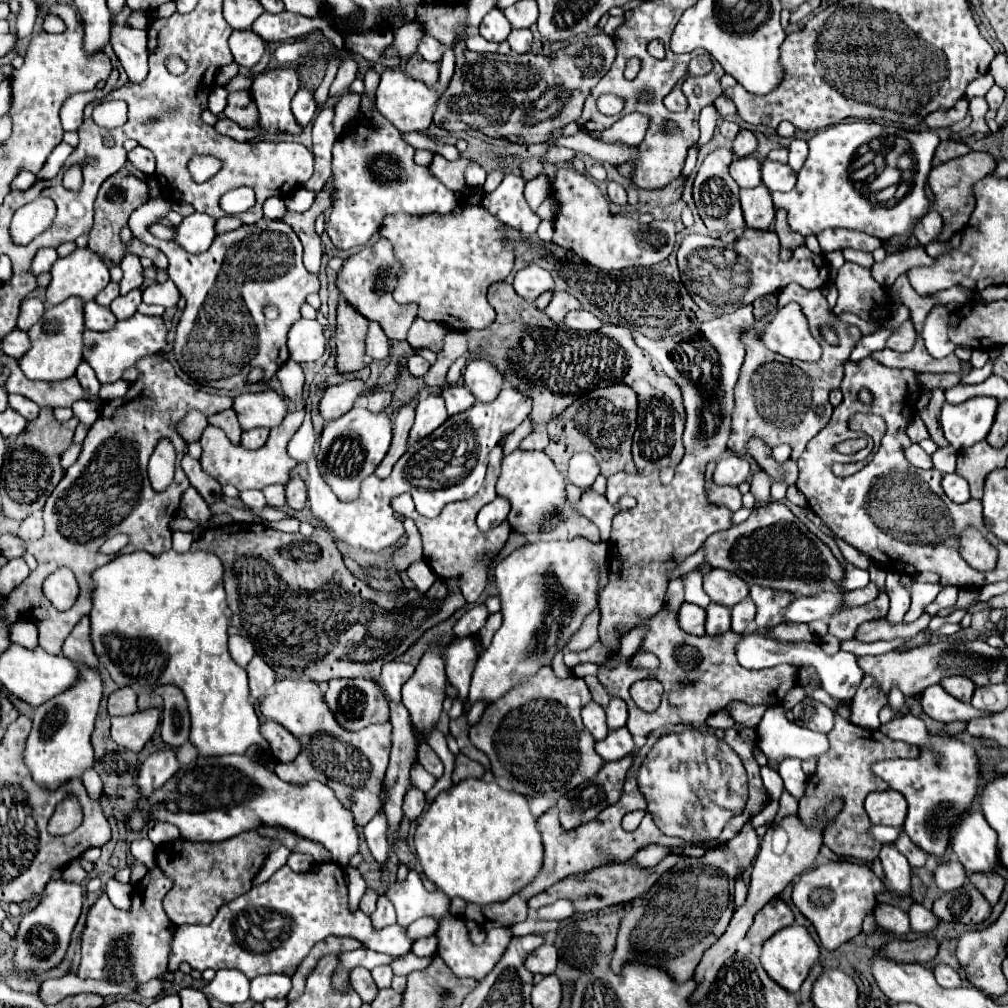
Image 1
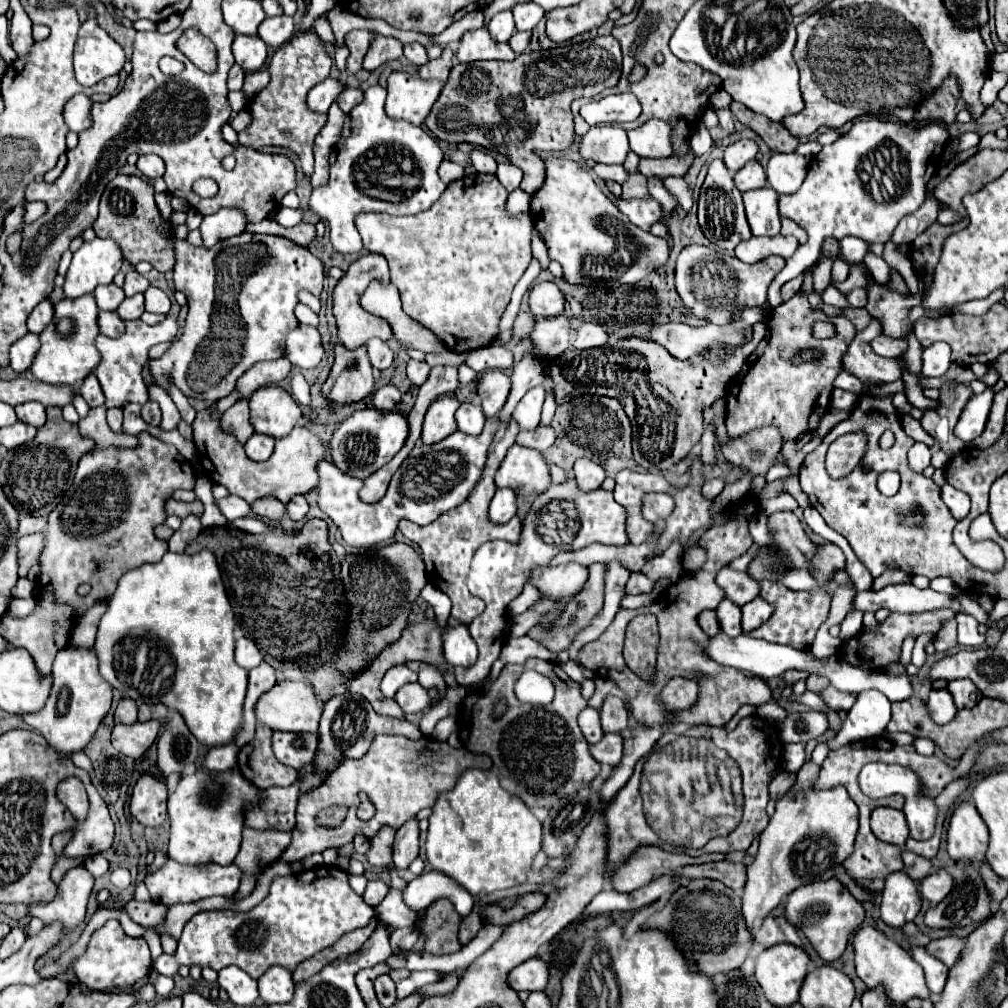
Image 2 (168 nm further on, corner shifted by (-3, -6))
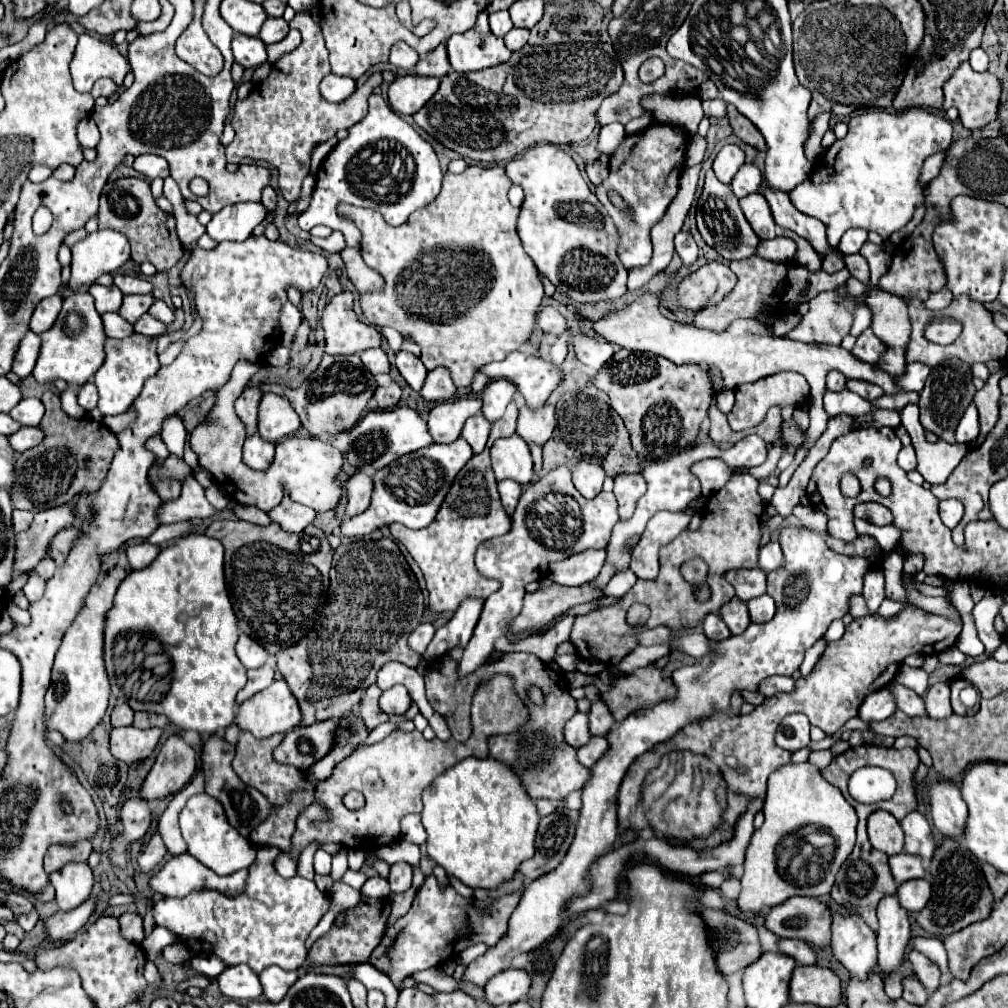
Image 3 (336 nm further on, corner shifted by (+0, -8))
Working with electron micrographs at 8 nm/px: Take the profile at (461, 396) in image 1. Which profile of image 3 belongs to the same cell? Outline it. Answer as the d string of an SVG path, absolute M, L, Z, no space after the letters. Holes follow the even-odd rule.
M478 413L466 421L466 425L462 429L462 437L470 443L474 453L482 453L486 447L490 429L492 429L492 423L488 419L484 419L482 413Z

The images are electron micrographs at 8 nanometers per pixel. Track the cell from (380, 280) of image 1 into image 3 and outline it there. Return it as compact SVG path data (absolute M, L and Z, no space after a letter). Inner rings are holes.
M340 293L332 297L332 301L326 305L322 313L322 329L326 337L324 351L328 355L356 355L370 347L380 347L380 333L372 325L364 325L356 319L356 313L352 311L352 293Z

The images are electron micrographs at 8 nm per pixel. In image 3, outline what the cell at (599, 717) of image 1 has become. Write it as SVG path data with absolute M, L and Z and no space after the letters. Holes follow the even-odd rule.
M576 713L572 719L568 719L568 723L564 725L564 739L570 747L576 747L576 749L588 743L590 731L588 731L588 715L586 713Z

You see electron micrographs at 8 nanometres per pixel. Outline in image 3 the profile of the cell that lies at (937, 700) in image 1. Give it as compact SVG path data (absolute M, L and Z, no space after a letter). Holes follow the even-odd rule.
M936 683L928 689L926 697L926 711L932 719L946 719L952 715L950 707L950 685L948 683Z

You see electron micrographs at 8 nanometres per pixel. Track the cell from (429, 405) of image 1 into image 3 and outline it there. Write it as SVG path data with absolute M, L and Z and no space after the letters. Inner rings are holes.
M462 397L456 401L444 401L436 405L428 415L428 429L434 443L452 443L460 437L462 427L468 417L480 413L480 397Z

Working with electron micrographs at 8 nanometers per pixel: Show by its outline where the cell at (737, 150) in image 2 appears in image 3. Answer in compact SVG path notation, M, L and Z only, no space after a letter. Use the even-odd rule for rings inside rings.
M724 145L716 155L712 169L714 169L714 175L728 185L742 165L744 165L744 151L736 145Z

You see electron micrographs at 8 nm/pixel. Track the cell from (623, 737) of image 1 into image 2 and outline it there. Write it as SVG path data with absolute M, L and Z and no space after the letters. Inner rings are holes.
M605 733L605 737L597 745L591 745L589 751L599 763L617 765L623 757L623 737L619 733Z

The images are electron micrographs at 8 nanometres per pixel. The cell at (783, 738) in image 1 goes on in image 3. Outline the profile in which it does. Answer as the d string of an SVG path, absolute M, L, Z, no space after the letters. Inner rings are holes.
M884 687L884 689L870 693L864 699L864 703L858 709L858 717L866 723L868 721L882 721L882 719L888 719L890 715L894 715L894 709L898 709L894 695L888 687Z

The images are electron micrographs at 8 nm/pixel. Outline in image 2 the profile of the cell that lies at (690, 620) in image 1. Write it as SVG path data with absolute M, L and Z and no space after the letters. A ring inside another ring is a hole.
M703 611L699 613L697 617L701 629L709 635L709 637L715 637L719 633L719 623L717 623L717 617L715 617L715 611Z

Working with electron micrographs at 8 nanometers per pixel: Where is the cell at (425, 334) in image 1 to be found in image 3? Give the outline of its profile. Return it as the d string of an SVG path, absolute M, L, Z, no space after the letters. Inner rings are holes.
M346 247L340 253L348 279L352 281L352 285L358 289L358 293L368 293L368 291L380 291L384 285L384 279L370 267L366 267L366 263L362 261L360 249L352 249Z

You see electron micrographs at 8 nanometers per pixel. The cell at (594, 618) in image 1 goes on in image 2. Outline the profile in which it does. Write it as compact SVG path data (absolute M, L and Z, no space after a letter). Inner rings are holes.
M591 563L587 569L589 569L589 579L587 579L585 589L561 613L557 627L553 627L551 633L543 633L541 627L529 631L531 639L541 641L553 653L567 651L575 635L583 631L603 609L605 563Z

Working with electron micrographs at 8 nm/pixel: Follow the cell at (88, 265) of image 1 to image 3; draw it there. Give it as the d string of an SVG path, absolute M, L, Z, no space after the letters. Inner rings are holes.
M98 229L72 247L70 289L94 283L104 273L114 273L130 259L130 245L120 231Z

